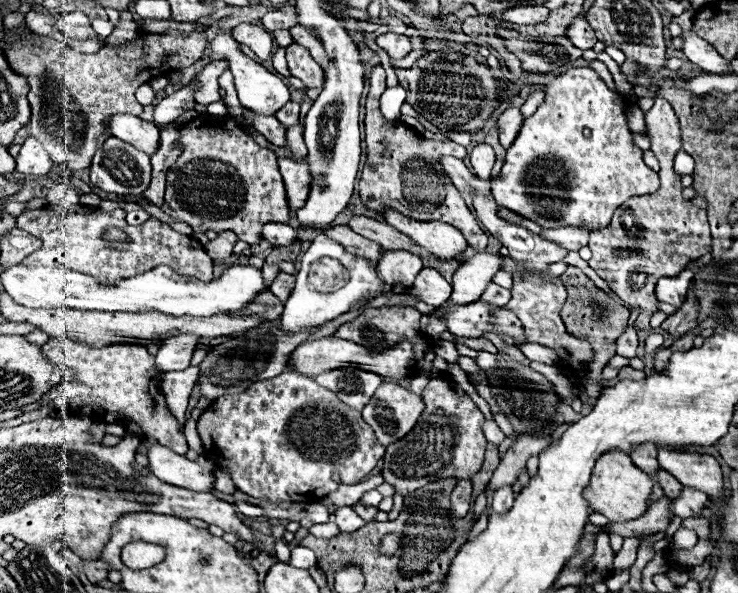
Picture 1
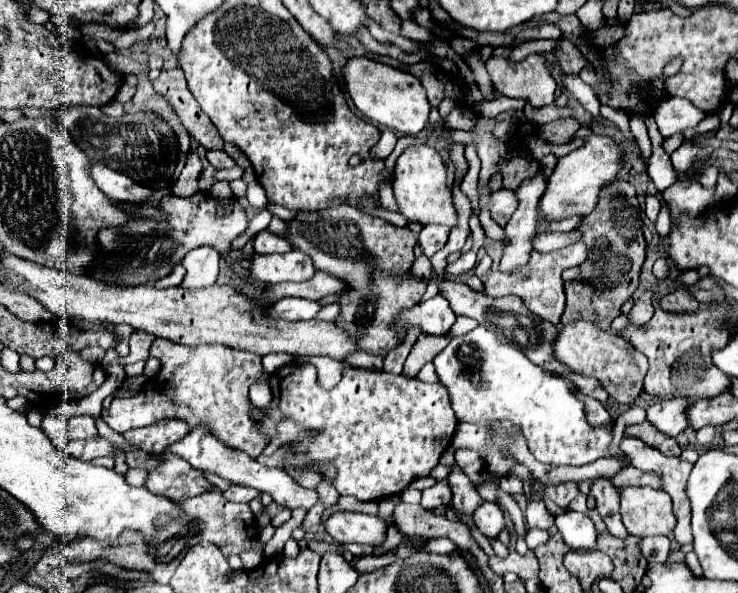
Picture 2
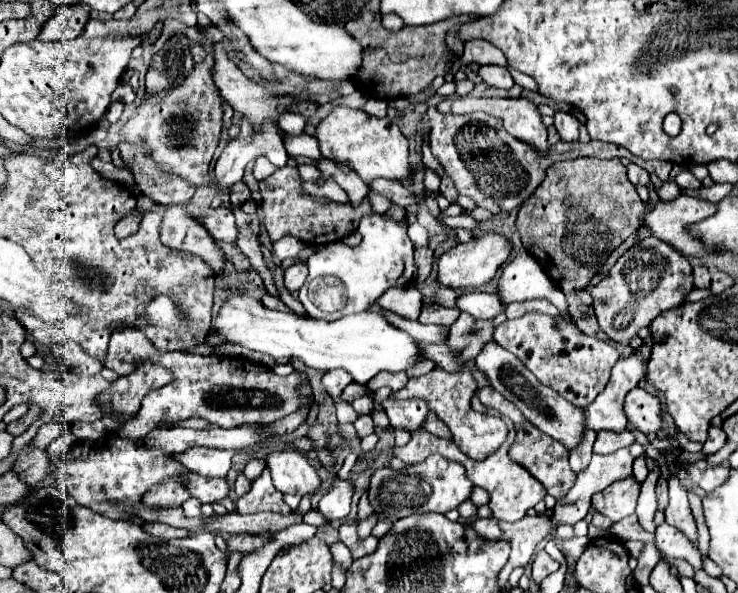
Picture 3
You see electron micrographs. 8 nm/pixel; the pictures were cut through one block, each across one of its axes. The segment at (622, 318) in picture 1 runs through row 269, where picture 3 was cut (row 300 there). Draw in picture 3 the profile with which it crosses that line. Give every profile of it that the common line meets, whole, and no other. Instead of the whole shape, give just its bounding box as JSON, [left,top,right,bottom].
[516,158,644,316]

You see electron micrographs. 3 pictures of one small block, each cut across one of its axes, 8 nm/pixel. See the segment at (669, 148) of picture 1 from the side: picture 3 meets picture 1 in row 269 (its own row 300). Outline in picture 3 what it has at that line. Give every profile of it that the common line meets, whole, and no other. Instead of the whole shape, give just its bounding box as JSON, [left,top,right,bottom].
[590,236,694,346]

